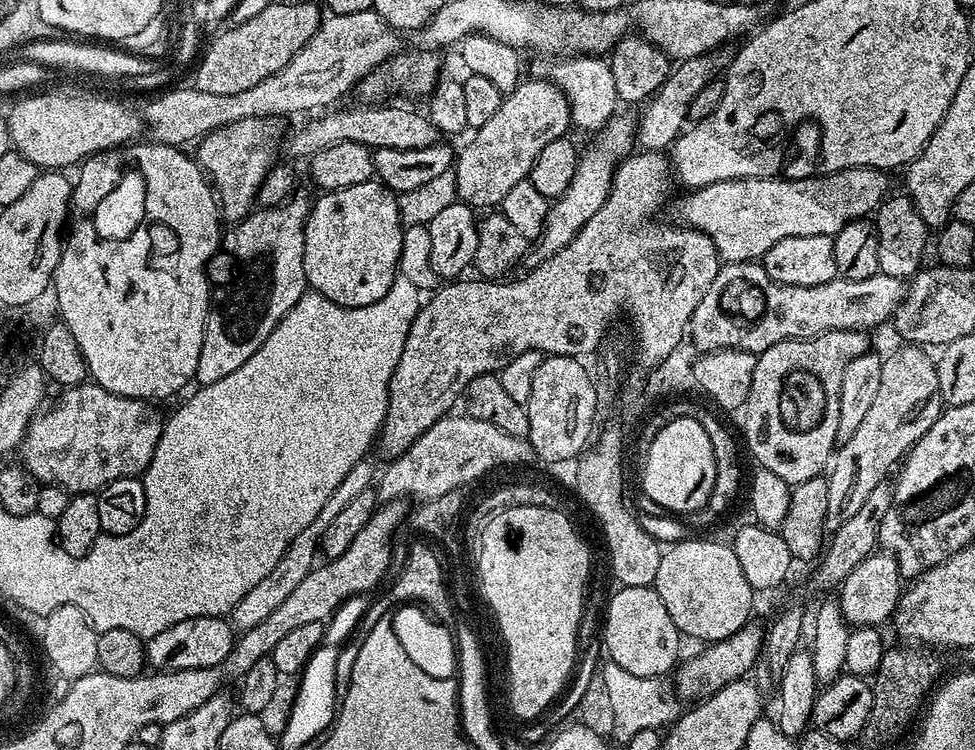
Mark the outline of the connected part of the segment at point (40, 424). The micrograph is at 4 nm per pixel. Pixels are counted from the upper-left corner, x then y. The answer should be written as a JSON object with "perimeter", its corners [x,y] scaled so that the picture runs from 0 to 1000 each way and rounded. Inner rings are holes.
{"perimeter":[[[96,509],[65,519],[61,525],[62,535],[34,555],[25,577],[18,608],[28,629],[42,647],[58,645],[72,659],[98,659],[126,635],[147,636],[168,572],[166,555],[153,535],[113,525]]]}

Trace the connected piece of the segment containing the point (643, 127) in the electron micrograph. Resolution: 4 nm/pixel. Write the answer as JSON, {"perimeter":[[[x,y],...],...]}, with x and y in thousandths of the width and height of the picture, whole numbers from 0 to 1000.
{"perimeter":[[[725,72],[698,80],[686,95],[683,111],[659,140],[661,151],[655,151],[654,192],[657,199],[667,203],[684,199],[693,188],[694,181],[703,175],[708,160],[706,148],[709,136],[713,127],[735,100],[733,96],[738,91],[737,83],[732,76],[733,73]]]}

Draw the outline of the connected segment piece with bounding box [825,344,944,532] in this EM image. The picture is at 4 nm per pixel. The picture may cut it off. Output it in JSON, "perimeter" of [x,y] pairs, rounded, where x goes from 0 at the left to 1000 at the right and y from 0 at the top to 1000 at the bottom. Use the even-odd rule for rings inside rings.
{"perimeter":[[[943,460],[923,463],[904,481],[904,511],[895,540],[874,583],[865,588],[854,607],[848,636],[848,708],[854,709],[864,701],[888,669],[896,649],[910,641],[912,627],[913,632],[967,549],[957,476],[952,476],[951,468]]]}

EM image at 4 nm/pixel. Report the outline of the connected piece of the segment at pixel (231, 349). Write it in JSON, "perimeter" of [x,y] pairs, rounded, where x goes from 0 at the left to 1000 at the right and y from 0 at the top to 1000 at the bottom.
{"perimeter":[[[309,259],[301,260],[293,271],[284,277],[264,276],[249,293],[243,293],[238,304],[229,311],[228,336],[239,347],[238,363],[242,373],[234,373],[226,385],[215,395],[213,428],[207,451],[207,472],[203,472],[203,493],[199,503],[202,513],[218,512],[232,499],[240,499],[248,483],[261,477],[261,467],[277,451],[277,445],[289,429],[289,424],[310,397],[316,384],[314,360],[312,359],[312,303],[316,295],[318,267]]]}

